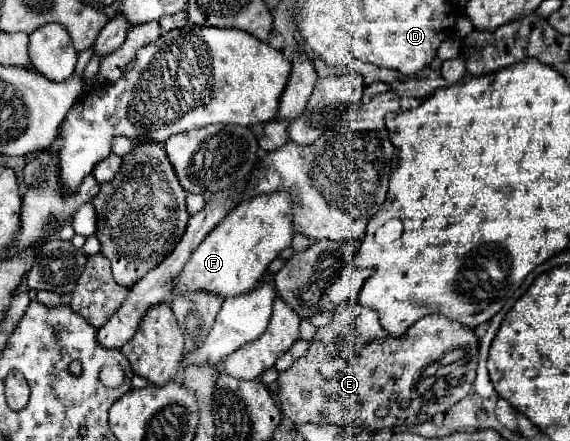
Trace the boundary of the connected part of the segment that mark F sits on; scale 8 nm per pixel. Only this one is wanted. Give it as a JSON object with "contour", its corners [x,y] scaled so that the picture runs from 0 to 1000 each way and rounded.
{"contour":[[[484,435],[484,440],[460,440],[449,444],[435,458],[421,458],[418,467],[411,467],[396,494],[354,544],[354,553],[337,571],[333,590],[326,594],[323,612],[305,630],[305,658],[302,667],[330,667],[330,662],[368,662],[375,671],[386,676],[400,676],[400,671],[421,671],[439,662],[446,649],[456,644],[456,630],[463,626],[470,599],[498,567],[512,553],[512,535],[516,535],[516,517],[512,517],[512,463],[509,463],[509,444],[502,435]]]}

